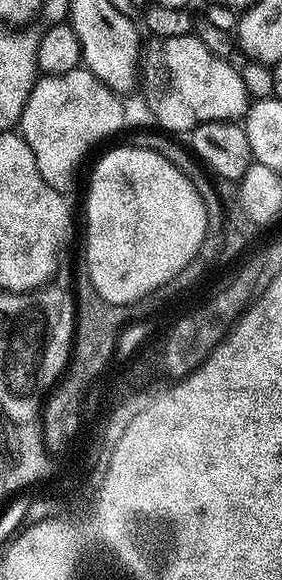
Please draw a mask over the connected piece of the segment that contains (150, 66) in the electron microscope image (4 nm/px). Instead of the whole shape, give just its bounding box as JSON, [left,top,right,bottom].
[143,34,251,133]

